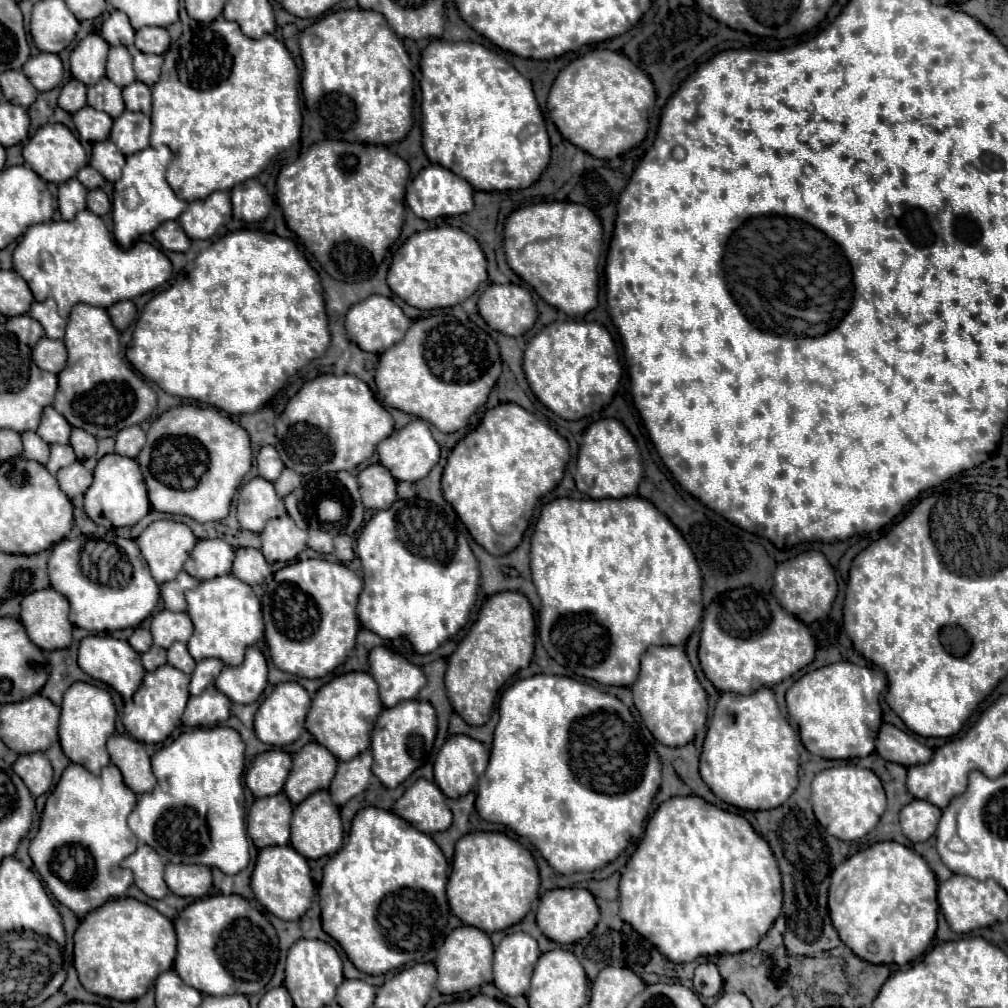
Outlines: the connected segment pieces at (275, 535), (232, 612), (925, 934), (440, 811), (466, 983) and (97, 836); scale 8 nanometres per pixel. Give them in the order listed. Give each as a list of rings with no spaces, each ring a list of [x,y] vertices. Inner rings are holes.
[[[288,514],[270,520],[260,532],[260,538],[262,554],[270,564],[294,560],[302,550],[306,550],[306,532],[302,532]]]
[[[232,574],[216,576],[200,582],[198,588],[186,592],[188,616],[194,622],[194,636],[188,640],[194,660],[218,656],[224,664],[242,664],[244,650],[264,636],[264,620],[260,600],[252,586],[234,578]]]
[[[876,842],[832,872],[828,910],[840,940],[870,964],[904,966],[920,958],[936,934],[938,882],[928,862],[898,842]]]
[[[426,778],[416,780],[402,794],[402,798],[396,800],[394,806],[396,808],[392,810],[400,818],[408,820],[410,824],[414,824],[414,828],[426,834],[446,830],[452,824],[452,812],[446,806],[446,796],[434,782]]]
[[[460,926],[452,930],[442,948],[436,956],[436,968],[438,968],[438,982],[436,988],[442,994],[460,994],[468,992],[470,988],[482,986],[486,982],[492,982],[492,942],[486,932],[472,928],[472,926]]]
[[[70,764],[46,800],[40,830],[34,836],[28,852],[36,870],[40,872],[42,880],[56,896],[56,900],[68,906],[78,918],[102,906],[110,898],[124,896],[128,886],[132,884],[130,870],[124,868],[120,870],[118,876],[114,876],[112,870],[118,868],[122,860],[130,856],[130,852],[134,852],[138,846],[138,838],[130,832],[126,824],[126,818],[132,812],[134,804],[136,804],[136,794],[124,784],[124,778],[114,764],[102,768],[100,776],[94,776],[80,764]],[[72,844],[80,844],[86,850],[88,862],[86,862],[82,884],[62,880],[52,868],[58,850],[68,848]]]

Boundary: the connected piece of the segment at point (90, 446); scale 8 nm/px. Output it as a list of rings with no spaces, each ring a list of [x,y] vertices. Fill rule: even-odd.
[[[72,428],[72,434],[70,434],[70,446],[74,448],[78,460],[86,460],[86,458],[92,458],[98,450],[98,442],[94,436],[90,436],[86,430],[82,428]]]

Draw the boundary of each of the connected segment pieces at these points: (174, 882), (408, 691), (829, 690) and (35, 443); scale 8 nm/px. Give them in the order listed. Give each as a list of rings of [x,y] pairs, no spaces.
[[[168,864],[166,884],[176,896],[202,898],[212,888],[212,874],[200,864]]]
[[[372,648],[370,666],[370,674],[378,682],[380,700],[386,708],[416,698],[418,690],[426,684],[422,668],[408,662],[406,656],[394,648]]]
[[[836,662],[804,674],[786,692],[790,718],[800,728],[806,750],[828,760],[864,758],[874,752],[874,740],[883,723],[880,694],[886,688],[886,674],[878,668]]]
[[[32,430],[28,432],[22,432],[22,444],[24,444],[24,458],[28,460],[36,460],[40,464],[46,464],[48,462],[48,456],[50,456],[50,446]]]

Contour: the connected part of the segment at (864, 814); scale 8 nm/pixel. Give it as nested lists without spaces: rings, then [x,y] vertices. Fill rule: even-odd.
[[[834,766],[822,770],[812,780],[812,808],[818,822],[840,840],[856,840],[868,834],[886,810],[886,796],[878,776],[860,766]]]

